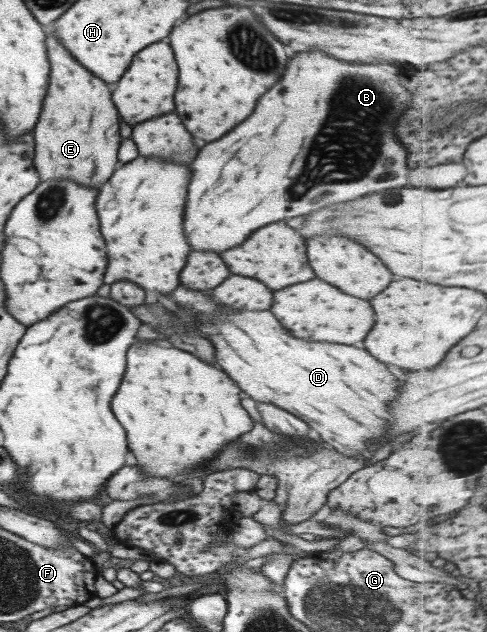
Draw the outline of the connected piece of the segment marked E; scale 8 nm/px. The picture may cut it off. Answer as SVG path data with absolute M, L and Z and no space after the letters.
M44 27L44 32L50 75L38 123L32 131L34 169L40 181L64 177L89 188L100 187L114 171L116 149L120 145L118 115L110 101L110 89L104 81L78 65L48 27Z

